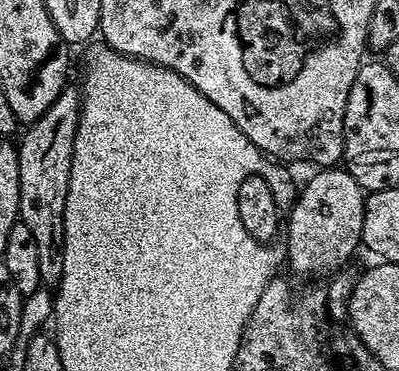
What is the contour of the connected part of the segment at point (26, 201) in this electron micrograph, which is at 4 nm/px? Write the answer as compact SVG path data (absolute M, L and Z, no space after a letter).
M64 89L53 101L53 105L46 113L26 128L23 140L18 140L19 152L19 213L18 218L33 233L33 241L37 245L37 265L39 266L40 284L58 284L63 276L63 209L67 196L67 181L71 176L71 153L75 144L75 129L79 124L79 109L81 99L71 89Z

